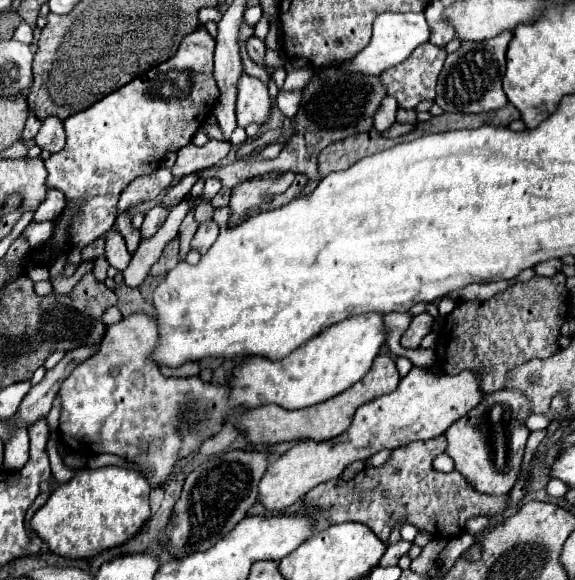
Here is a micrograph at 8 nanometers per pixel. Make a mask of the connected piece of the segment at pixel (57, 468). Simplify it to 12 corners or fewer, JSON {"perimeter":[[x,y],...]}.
{"perimeter":[[54,442],[48,444],[52,476],[58,484],[68,482],[74,470],[62,464]]}

